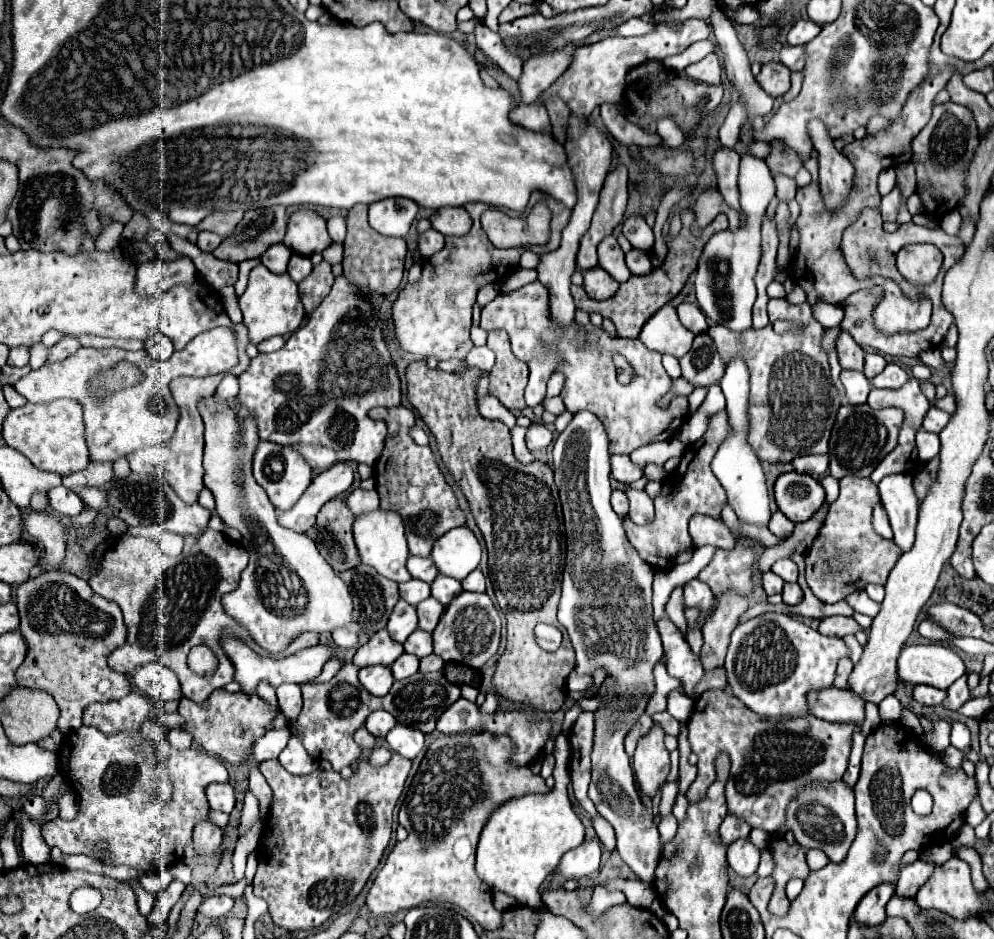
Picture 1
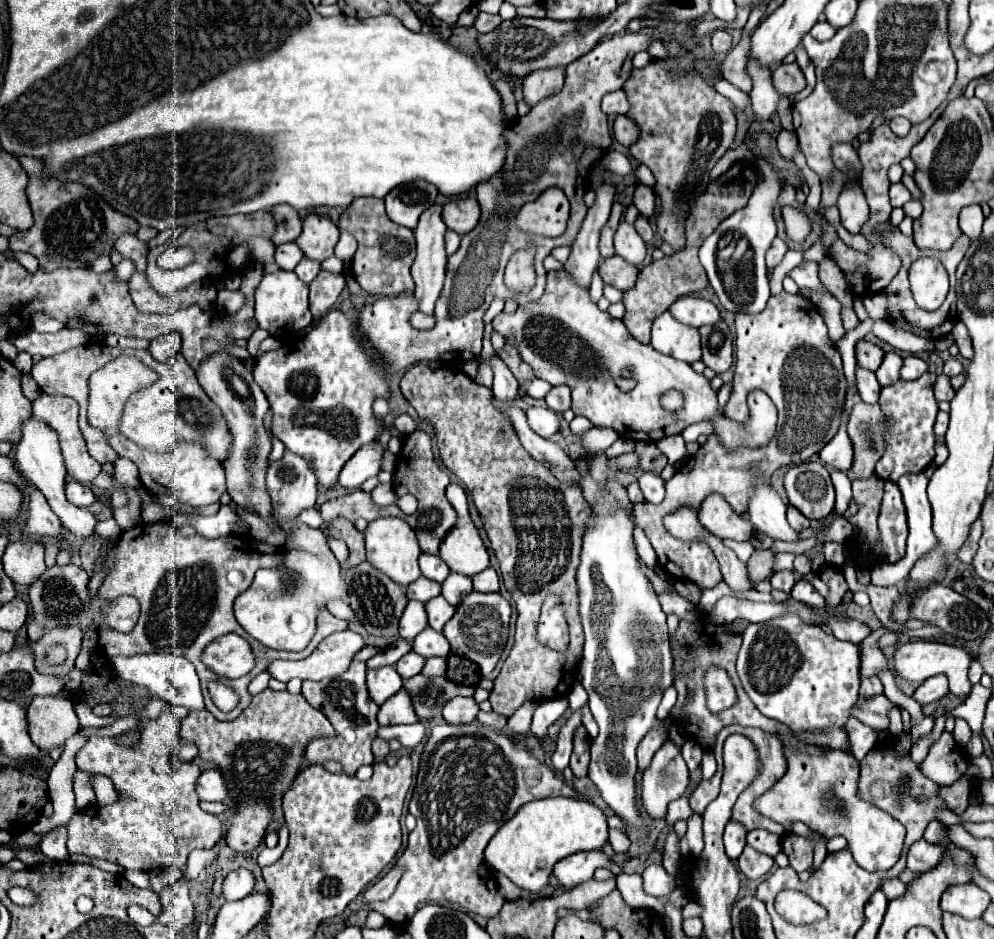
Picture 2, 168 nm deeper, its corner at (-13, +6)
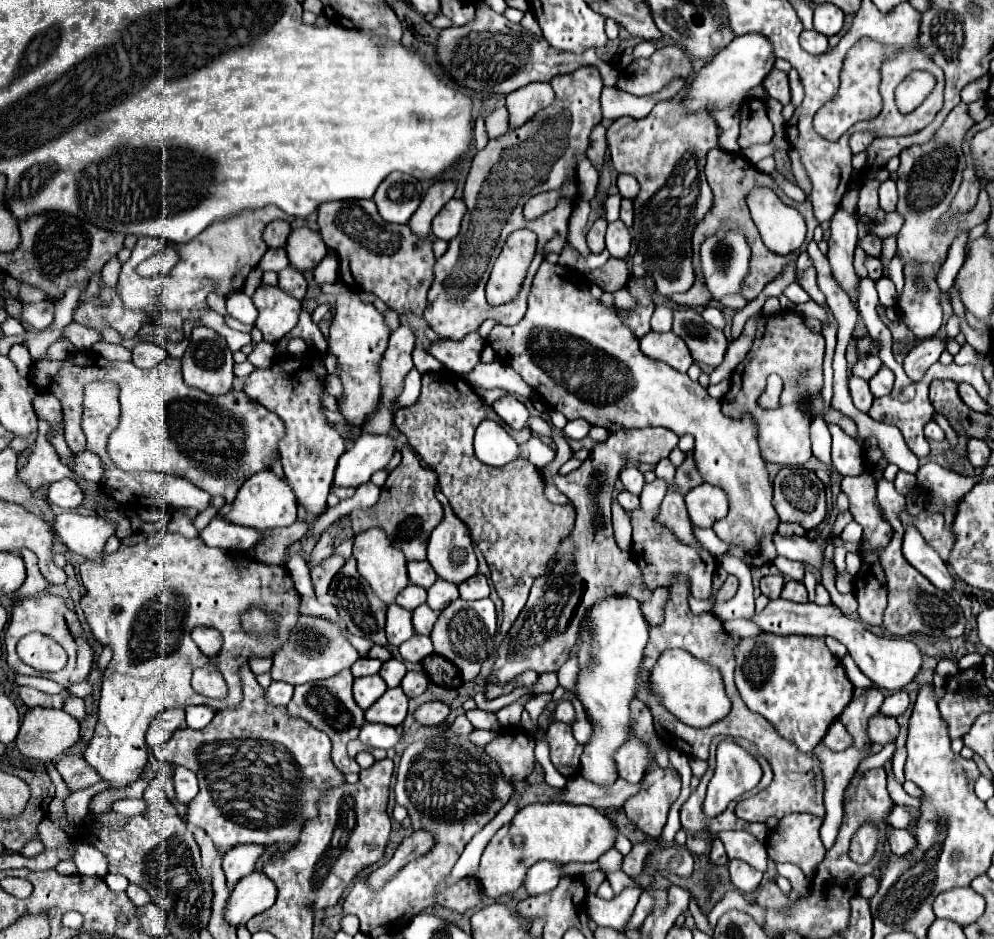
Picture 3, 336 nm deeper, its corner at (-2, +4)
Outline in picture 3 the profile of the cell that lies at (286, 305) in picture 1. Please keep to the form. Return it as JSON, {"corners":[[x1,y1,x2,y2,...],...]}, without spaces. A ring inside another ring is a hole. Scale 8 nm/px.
{"corners":[[259,286,253,294,253,304,259,310,255,326,263,332,263,340,277,344,287,332,291,332,301,314,301,302,285,296,277,286]]}

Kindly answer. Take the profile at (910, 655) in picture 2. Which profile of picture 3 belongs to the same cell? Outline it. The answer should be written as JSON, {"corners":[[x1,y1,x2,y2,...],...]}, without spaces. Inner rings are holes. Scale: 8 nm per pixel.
{"corners":[[783,598,771,600,767,608,761,614,755,614,755,624,759,624,765,632,773,634,803,634,803,636,833,636,843,646,847,646,849,656,855,660,855,664,861,668,861,672,877,686,885,690,901,690,907,686,913,676,921,668,921,652,919,648,905,638,887,638,887,636,875,636,873,632,865,630,861,622,847,618,839,612,837,606,817,606,817,604,797,604,787,602]]}

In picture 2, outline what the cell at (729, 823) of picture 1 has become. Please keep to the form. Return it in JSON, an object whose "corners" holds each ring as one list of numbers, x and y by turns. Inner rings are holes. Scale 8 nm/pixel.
{"corners":[[730,820,726,824,726,830,724,830,724,846,726,846,726,854,736,860,740,854,742,854,742,848,746,846,746,834,748,830,744,826,740,826,738,822]]}

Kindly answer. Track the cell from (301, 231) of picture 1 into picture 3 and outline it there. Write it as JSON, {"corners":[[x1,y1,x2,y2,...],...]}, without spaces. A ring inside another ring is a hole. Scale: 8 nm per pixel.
{"corners":[[297,228,291,232,285,246,289,264,299,272,313,270,327,256,327,246,321,236,309,228]]}

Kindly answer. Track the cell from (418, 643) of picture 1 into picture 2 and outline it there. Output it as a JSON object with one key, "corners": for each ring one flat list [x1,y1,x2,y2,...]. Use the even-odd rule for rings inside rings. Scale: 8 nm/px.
{"corners":[[428,626,414,638,412,650,416,654,422,654,424,658,432,658,432,656,444,656,446,658,450,654,450,644,448,644,444,634,430,630,430,626]]}

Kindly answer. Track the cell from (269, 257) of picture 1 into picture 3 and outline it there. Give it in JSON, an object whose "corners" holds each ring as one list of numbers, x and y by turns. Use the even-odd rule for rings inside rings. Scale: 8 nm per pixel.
{"corners":[[283,248,267,250,265,256,259,262,259,268,261,270,273,270,273,272,279,272,279,270,283,270,287,266,289,266,289,260,287,260,287,254,285,254]]}

